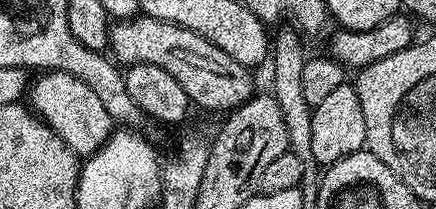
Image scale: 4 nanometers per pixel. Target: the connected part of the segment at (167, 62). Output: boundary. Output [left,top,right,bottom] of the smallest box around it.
[110,16,254,112]

